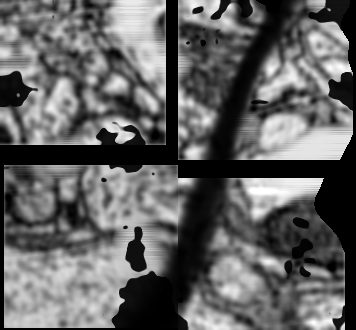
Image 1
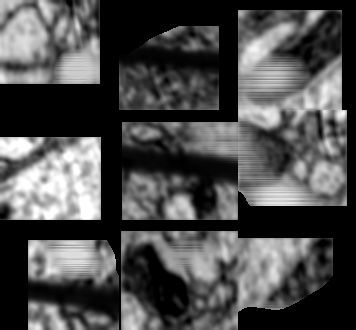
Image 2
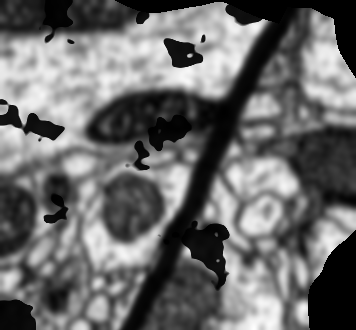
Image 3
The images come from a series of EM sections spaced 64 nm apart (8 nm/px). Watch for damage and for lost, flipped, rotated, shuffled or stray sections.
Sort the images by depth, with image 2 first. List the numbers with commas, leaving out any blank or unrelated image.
2, 1, 3

